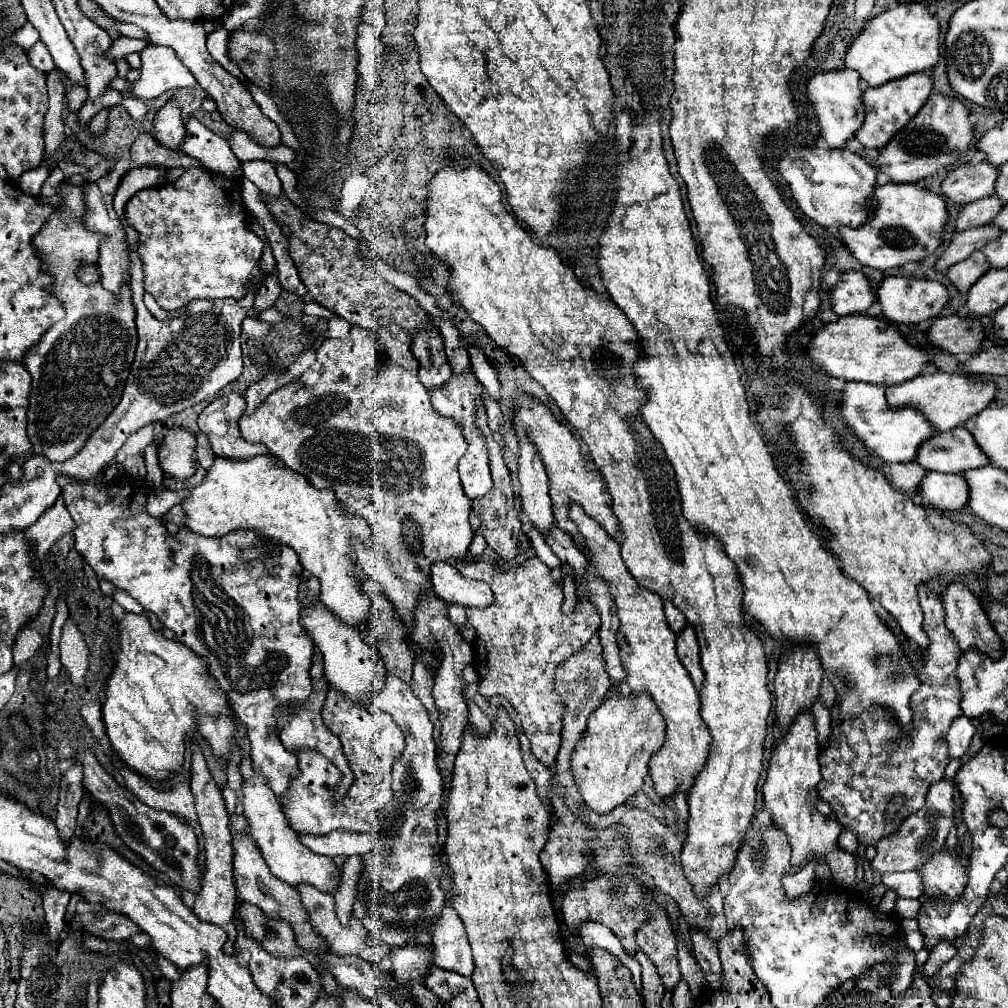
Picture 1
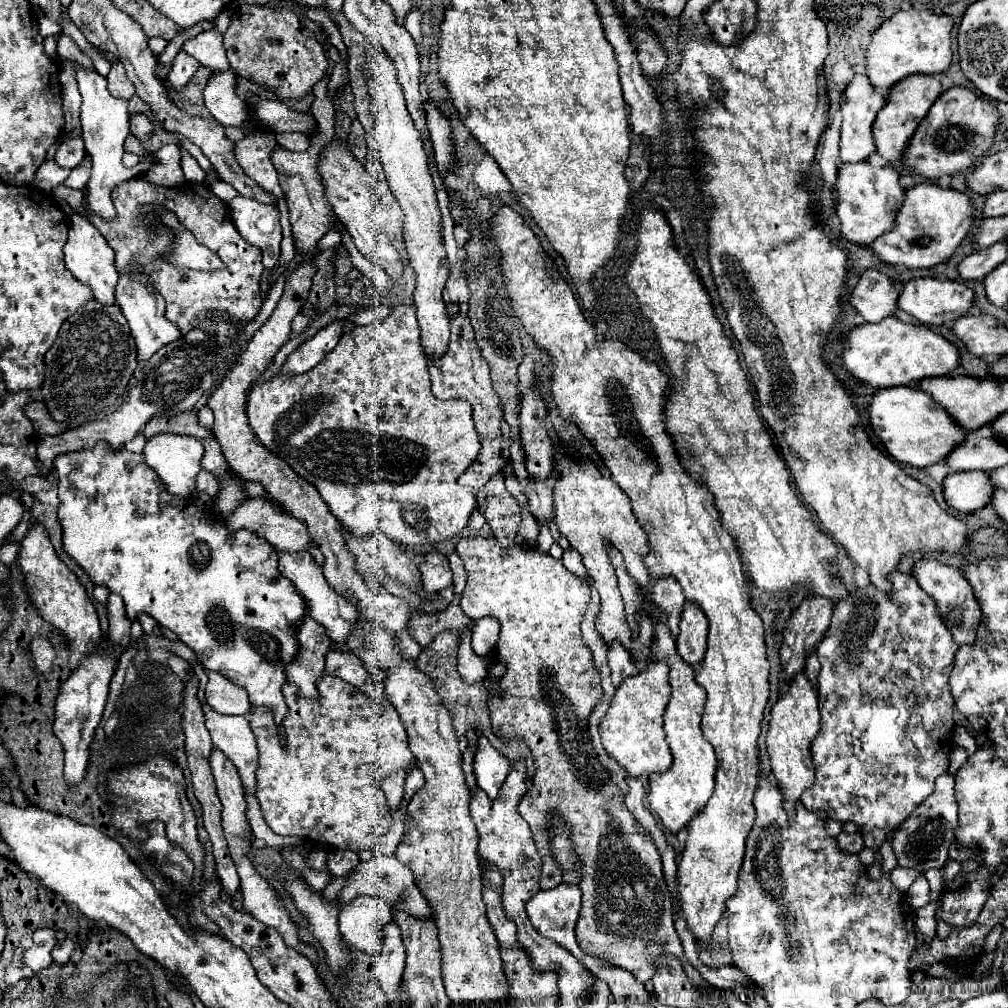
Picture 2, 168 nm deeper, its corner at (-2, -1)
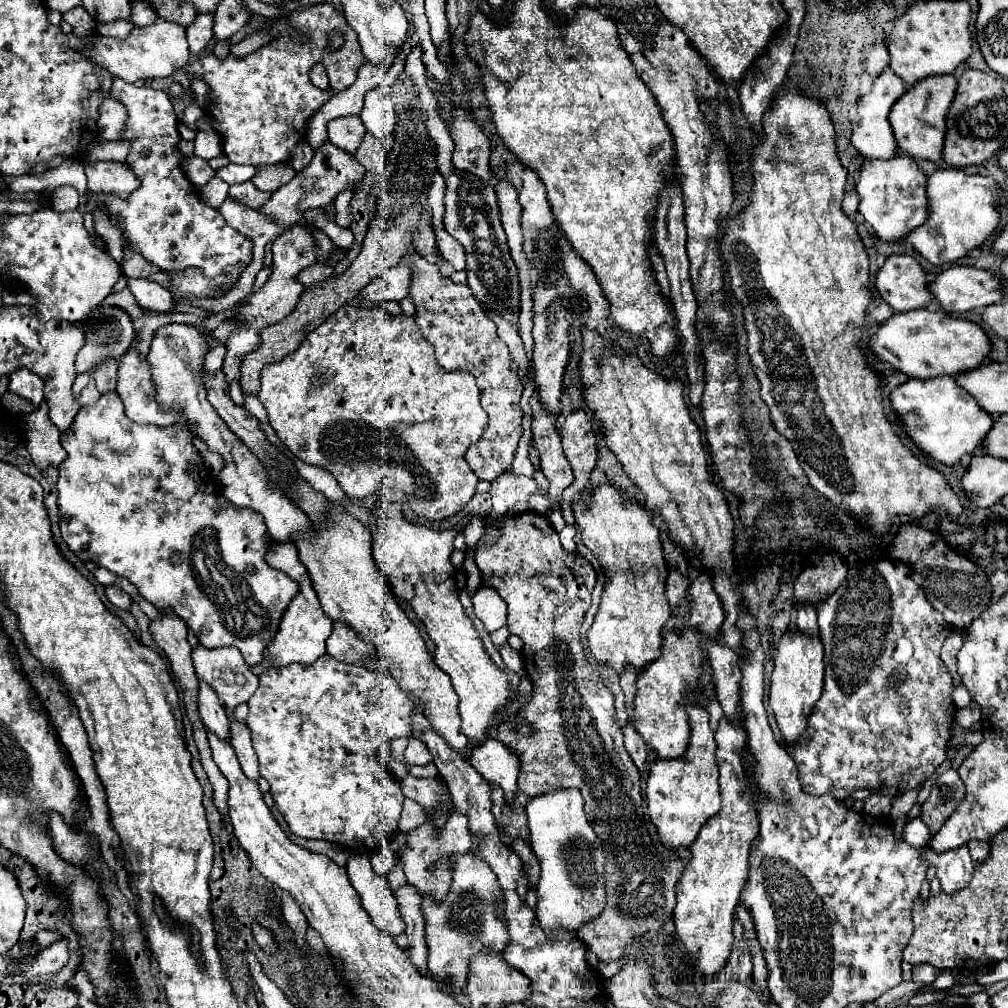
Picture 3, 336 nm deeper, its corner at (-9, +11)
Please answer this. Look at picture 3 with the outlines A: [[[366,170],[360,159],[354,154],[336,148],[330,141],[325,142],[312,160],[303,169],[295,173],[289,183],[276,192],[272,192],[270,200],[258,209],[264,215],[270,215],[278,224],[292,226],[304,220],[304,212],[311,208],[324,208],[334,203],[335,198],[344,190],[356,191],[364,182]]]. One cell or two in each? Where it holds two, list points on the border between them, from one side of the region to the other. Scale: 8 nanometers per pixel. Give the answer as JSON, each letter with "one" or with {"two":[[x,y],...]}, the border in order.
{"A":"one"}

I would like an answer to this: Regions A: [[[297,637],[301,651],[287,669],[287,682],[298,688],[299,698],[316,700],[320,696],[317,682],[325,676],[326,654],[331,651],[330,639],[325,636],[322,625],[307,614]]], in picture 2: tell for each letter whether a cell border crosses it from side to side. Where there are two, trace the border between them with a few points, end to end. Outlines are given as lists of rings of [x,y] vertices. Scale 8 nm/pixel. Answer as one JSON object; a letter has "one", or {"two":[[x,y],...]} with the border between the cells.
{"A":"one"}

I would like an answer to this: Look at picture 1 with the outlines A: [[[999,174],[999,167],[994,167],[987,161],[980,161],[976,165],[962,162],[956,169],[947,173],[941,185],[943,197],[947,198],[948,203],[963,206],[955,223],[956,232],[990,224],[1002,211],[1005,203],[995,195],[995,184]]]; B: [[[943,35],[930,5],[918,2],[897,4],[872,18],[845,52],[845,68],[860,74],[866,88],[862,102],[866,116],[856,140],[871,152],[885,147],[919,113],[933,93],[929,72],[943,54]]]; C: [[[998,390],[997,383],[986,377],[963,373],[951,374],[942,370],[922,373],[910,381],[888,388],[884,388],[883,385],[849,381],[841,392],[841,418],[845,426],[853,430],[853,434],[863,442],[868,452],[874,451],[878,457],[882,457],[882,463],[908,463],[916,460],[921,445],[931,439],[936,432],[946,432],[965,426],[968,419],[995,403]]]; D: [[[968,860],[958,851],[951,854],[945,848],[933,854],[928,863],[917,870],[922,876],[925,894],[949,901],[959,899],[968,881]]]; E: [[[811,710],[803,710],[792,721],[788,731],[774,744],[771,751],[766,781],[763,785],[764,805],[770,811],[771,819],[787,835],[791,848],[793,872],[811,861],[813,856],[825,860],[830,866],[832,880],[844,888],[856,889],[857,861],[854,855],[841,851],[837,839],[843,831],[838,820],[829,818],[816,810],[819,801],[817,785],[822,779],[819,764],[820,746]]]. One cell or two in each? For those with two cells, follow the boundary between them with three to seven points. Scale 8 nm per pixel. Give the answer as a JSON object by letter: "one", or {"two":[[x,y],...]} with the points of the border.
{"A":{"two":[[994,195],[991,194],[977,198],[963,206]]},"B":{"two":[[928,72],[911,72],[883,82],[878,86],[866,87]]},"C":{"two":[[886,388],[884,393],[889,404],[893,407],[913,406],[926,417],[936,431]]},"D":"one","E":"one"}

